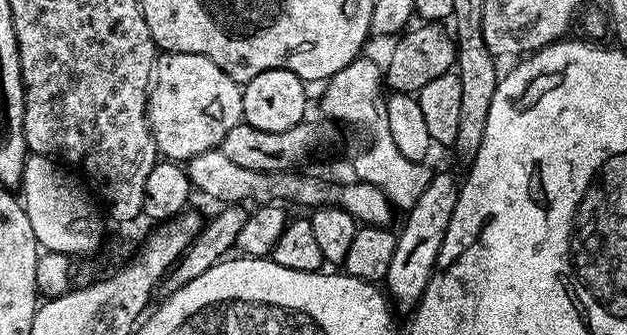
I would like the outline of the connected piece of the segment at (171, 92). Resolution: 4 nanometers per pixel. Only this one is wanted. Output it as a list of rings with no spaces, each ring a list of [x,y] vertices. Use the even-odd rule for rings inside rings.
[[[167,54],[163,70],[167,74],[154,75],[147,96],[147,123],[155,141],[155,149],[164,159],[186,160],[201,152],[222,147],[229,128],[243,121],[243,92],[240,83],[217,68],[213,60],[200,54]]]

